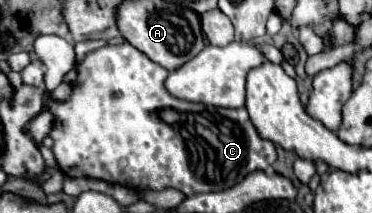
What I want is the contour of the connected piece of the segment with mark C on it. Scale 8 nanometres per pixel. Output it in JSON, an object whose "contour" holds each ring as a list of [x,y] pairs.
{"contour":[[[130,43],[104,45],[104,47],[88,53],[84,57],[84,61],[80,63],[80,67],[78,67],[78,77],[72,83],[72,95],[70,95],[70,99],[64,101],[64,103],[54,103],[48,97],[48,105],[50,105],[50,111],[54,115],[54,125],[52,125],[52,131],[50,131],[50,137],[54,139],[52,151],[54,151],[56,159],[58,159],[58,165],[62,169],[62,173],[68,175],[68,177],[102,179],[102,181],[108,181],[108,183],[118,183],[118,185],[136,189],[136,191],[144,191],[144,189],[156,189],[156,191],[160,191],[160,189],[166,189],[166,187],[174,187],[174,189],[180,189],[186,195],[196,195],[196,193],[222,191],[226,187],[234,187],[234,183],[240,183],[250,171],[268,171],[268,169],[272,169],[272,165],[276,161],[276,147],[274,147],[272,141],[262,139],[258,135],[258,131],[252,125],[252,121],[248,117],[248,111],[244,107],[242,109],[224,109],[224,107],[214,107],[214,105],[208,107],[208,105],[202,105],[202,103],[190,103],[190,101],[176,99],[164,87],[166,75],[168,75],[168,71],[162,65],[150,61],[142,51],[138,51]]]}

